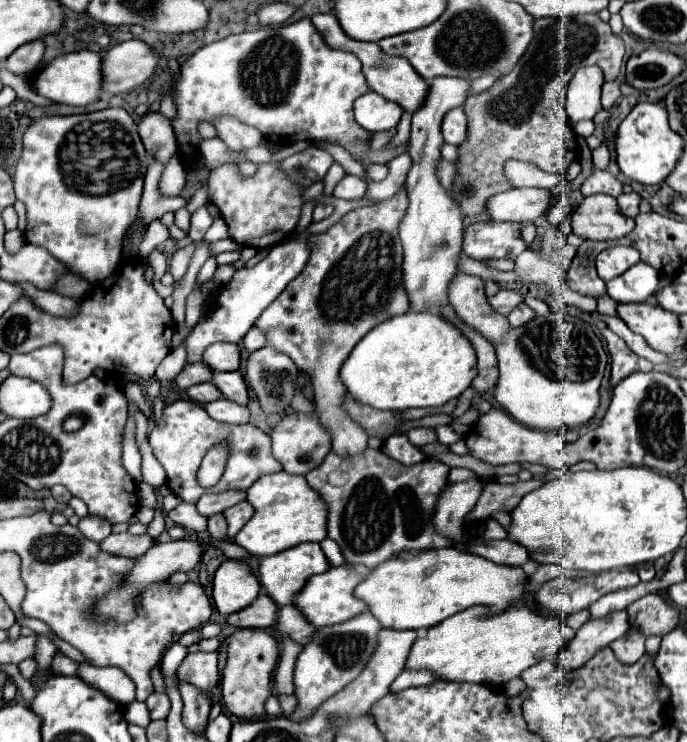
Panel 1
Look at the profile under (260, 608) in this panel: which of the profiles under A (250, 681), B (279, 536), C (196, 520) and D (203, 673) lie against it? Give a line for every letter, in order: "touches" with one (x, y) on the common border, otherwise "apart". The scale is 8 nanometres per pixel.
A: touches (254, 628)
B: apart
C: apart
D: apart

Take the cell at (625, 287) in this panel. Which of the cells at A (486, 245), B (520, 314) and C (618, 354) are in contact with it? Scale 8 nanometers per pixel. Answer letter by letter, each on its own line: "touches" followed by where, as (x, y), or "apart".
A: apart
B: apart
C: apart

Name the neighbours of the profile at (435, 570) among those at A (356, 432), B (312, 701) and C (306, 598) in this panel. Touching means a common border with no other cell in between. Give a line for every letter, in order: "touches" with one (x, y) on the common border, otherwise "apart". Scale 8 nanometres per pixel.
A: apart
B: touches (375, 618)
C: touches (359, 598)

